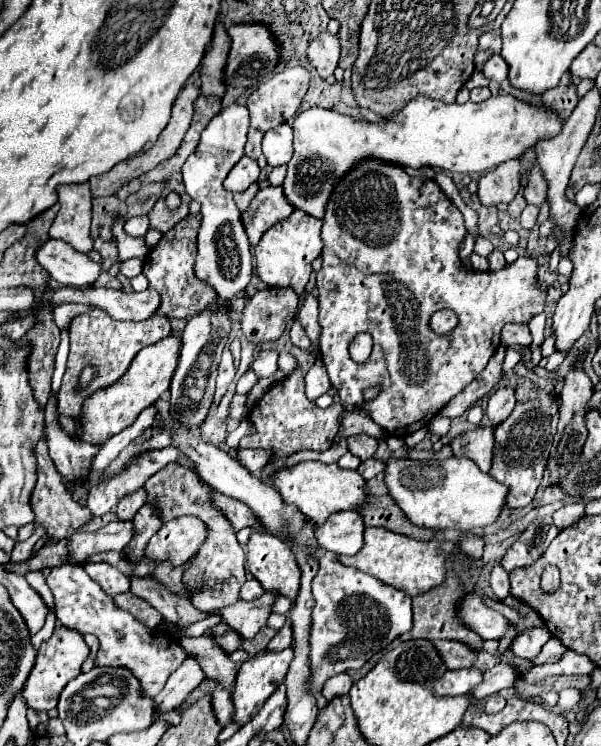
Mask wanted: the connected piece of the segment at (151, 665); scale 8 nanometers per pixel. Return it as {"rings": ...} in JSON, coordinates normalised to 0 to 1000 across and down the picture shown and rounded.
{"rings":[[[105,756],[85,761],[78,783],[92,799],[95,831],[111,842],[151,847],[165,855],[158,893],[201,893],[218,898],[218,903],[235,917],[238,933],[258,933],[275,920],[278,909],[311,882],[304,869],[298,869],[291,855],[285,855],[275,842],[245,842],[225,826],[201,818],[188,807],[188,799],[178,796],[158,777],[151,777],[135,759]]]}

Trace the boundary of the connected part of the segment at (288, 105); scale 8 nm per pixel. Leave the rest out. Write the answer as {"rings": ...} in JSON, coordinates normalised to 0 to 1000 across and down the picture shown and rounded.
{"rings":[[[491,88],[491,91],[478,91],[464,99],[458,99],[454,105],[448,105],[444,110],[438,110],[428,121],[421,121],[411,131],[411,145],[414,150],[421,147],[421,158],[418,158],[418,172],[414,172],[414,185],[411,185],[411,193],[408,193],[408,206],[414,212],[431,212],[434,209],[434,185],[444,174],[478,164],[481,158],[488,158],[504,137],[504,129],[511,123],[511,115],[514,115],[514,97],[501,88]]]}

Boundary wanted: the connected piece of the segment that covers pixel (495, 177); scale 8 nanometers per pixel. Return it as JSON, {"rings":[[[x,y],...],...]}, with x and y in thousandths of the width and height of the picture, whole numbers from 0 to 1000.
{"rings":[[[847,214],[797,239],[794,263],[804,276],[827,276],[834,271],[850,271],[867,252],[867,214]]]}

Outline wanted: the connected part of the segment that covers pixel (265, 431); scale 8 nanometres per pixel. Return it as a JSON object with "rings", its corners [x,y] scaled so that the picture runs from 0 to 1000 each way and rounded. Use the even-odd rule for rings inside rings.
{"rings":[[[494,493],[471,512],[458,515],[458,520],[448,520],[444,528],[421,547],[418,568],[428,574],[428,582],[404,584],[398,592],[398,601],[454,601],[461,603],[461,614],[481,611],[504,601],[537,606],[551,601],[554,587],[564,579],[567,560],[571,560],[571,544],[564,539],[554,539],[547,547],[534,550],[524,544],[524,539],[511,536],[504,499],[501,493]]]}

